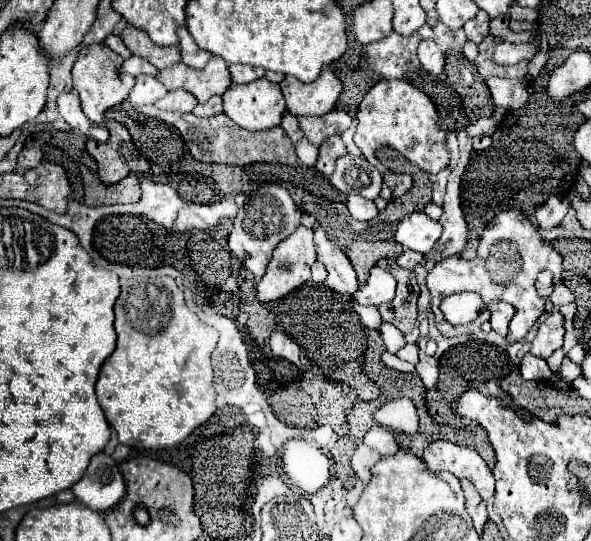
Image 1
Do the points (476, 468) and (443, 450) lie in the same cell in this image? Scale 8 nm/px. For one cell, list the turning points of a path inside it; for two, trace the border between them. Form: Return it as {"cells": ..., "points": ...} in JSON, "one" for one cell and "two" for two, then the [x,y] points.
{"cells":"one","points":[[470,464]]}

